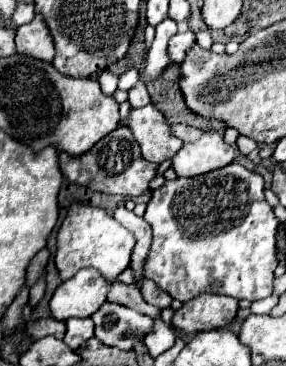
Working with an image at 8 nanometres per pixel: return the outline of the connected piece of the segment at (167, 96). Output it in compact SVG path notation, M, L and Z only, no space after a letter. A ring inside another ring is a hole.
M171 63L157 79L147 79L145 85L153 99L153 105L163 113L167 123L185 123L201 131L225 129L223 123L203 119L185 107L183 93L179 89L179 65L177 63Z

